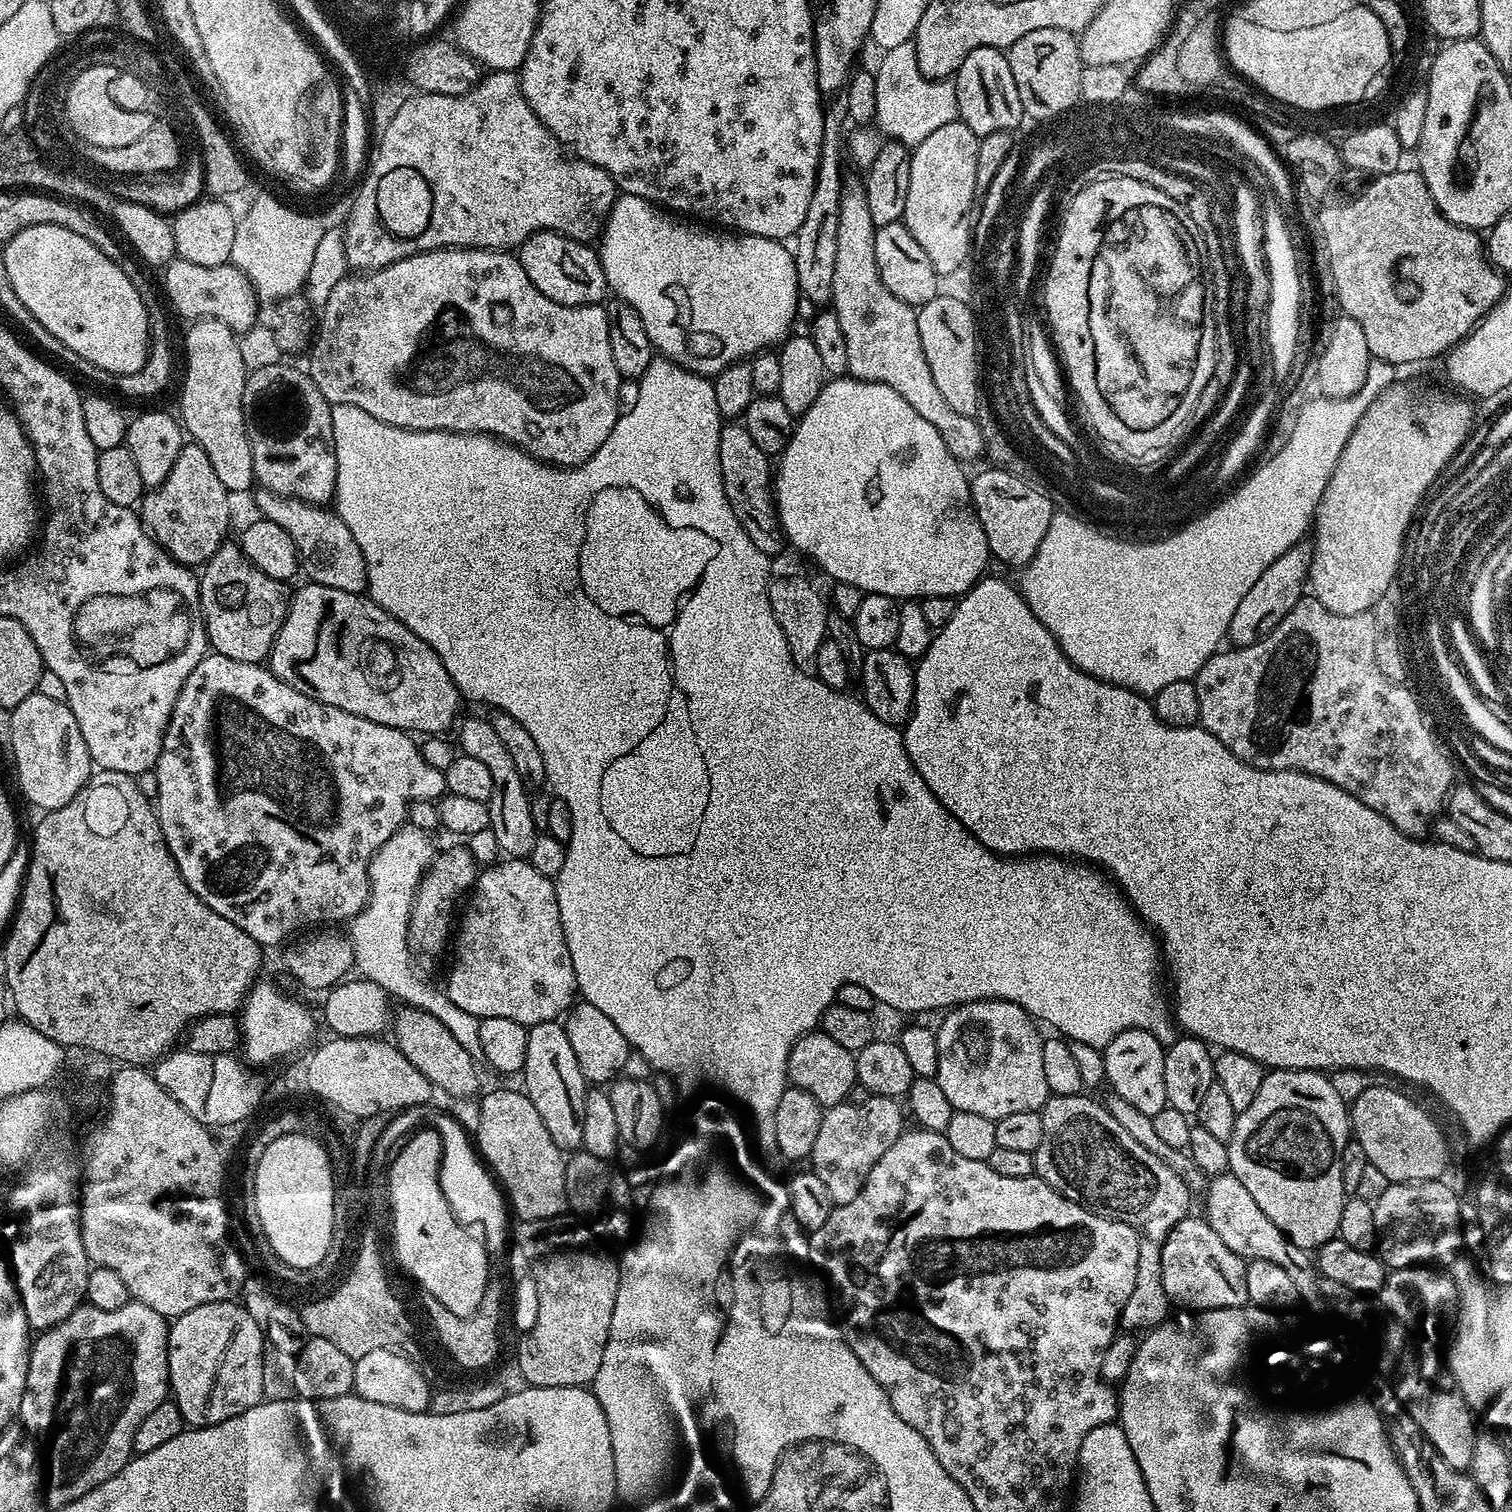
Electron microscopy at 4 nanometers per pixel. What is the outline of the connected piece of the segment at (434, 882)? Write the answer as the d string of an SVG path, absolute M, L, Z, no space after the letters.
M452 848L449 852L441 851L433 860L428 871L424 873L424 877L420 879L420 885L416 891L416 897L412 899L410 910L408 947L417 957L436 956L443 950L444 939L447 938L448 931L450 931L450 936L454 928L452 911L455 910L460 895L462 895L462 900L465 893L475 885L477 875L476 860L464 848Z

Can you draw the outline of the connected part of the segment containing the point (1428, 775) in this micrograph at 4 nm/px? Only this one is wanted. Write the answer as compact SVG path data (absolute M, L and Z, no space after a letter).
M1305 595L1294 606L1294 610L1290 610L1290 614L1286 614L1286 618L1282 618L1282 622L1278 622L1278 626L1274 626L1274 630L1270 630L1266 634L1266 638L1245 648L1233 647L1232 652L1217 651L1197 670L1194 683L1198 690L1199 727L1214 734L1214 738L1218 738L1218 742L1222 742L1222 746L1226 746L1226 750L1230 750L1239 760L1250 766L1262 770L1305 772L1311 776L1322 778L1326 782L1354 794L1354 798L1358 798L1358 802L1370 806L1370 810L1378 810L1378 814L1382 814L1382 818L1386 818L1391 824L1398 826L1398 830L1402 830L1402 834L1413 838L1424 838L1429 835L1432 821L1445 811L1448 793L1452 791L1458 780L1456 768L1452 765L1454 760L1449 749L1427 732L1427 727L1423 725L1423 719L1416 710L1413 695L1404 690L1402 686L1395 685L1394 682L1386 678L1386 674L1382 674L1382 670L1378 670L1378 662L1374 662L1372 642L1375 633L1376 627L1371 611L1358 614L1334 614L1330 610L1326 610L1326 606L1322 606L1322 602L1318 602L1315 596Z

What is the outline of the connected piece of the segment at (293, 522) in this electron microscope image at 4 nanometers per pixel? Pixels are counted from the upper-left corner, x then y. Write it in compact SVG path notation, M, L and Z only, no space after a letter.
M267 490L255 493L256 508L263 519L278 522L290 538L294 538L296 553L305 576L313 584L334 586L334 590L347 592L364 592L368 586L368 567L362 558L362 550L358 542L354 542L354 534L350 534L350 526L342 522L342 518L331 507L318 504L307 504L305 500L279 496Z

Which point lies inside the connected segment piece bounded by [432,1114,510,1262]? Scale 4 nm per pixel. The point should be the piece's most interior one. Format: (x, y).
(475, 1197)

